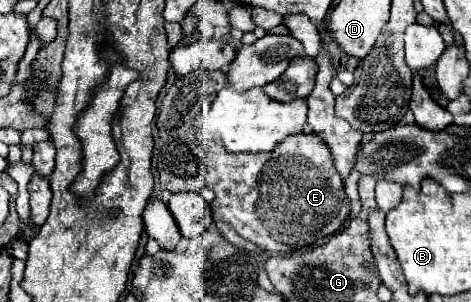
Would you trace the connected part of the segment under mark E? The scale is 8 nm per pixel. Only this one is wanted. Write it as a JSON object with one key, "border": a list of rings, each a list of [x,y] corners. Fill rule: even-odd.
{"border":[[[317,134],[289,136],[273,148],[273,152],[227,152],[219,142],[207,146],[201,162],[205,164],[205,184],[215,192],[213,200],[213,218],[215,222],[231,224],[237,234],[245,240],[251,240],[259,248],[271,254],[287,254],[303,246],[315,244],[319,238],[337,232],[349,212],[349,200],[345,196],[345,186],[339,178],[339,172],[333,166],[331,152]]]}

